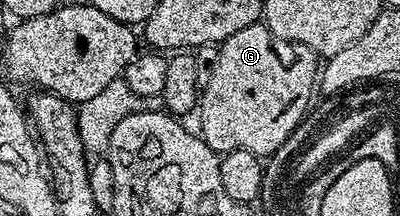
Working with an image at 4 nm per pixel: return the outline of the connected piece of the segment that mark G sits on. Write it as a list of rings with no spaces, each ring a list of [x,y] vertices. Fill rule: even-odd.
[[[265,24],[249,25],[244,31],[236,31],[228,40],[221,42],[220,59],[214,69],[209,70],[204,88],[200,93],[202,129],[200,136],[212,147],[212,151],[225,155],[232,151],[252,151],[259,155],[274,154],[285,145],[291,133],[306,117],[311,108],[310,96],[316,93],[316,82],[320,77],[319,58],[308,47],[295,41],[285,41],[266,28]]]

